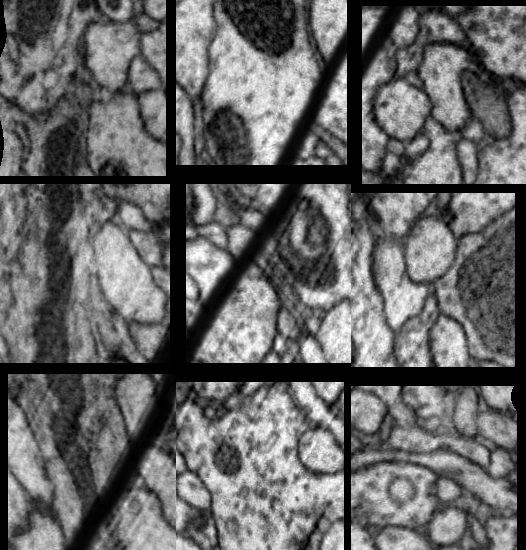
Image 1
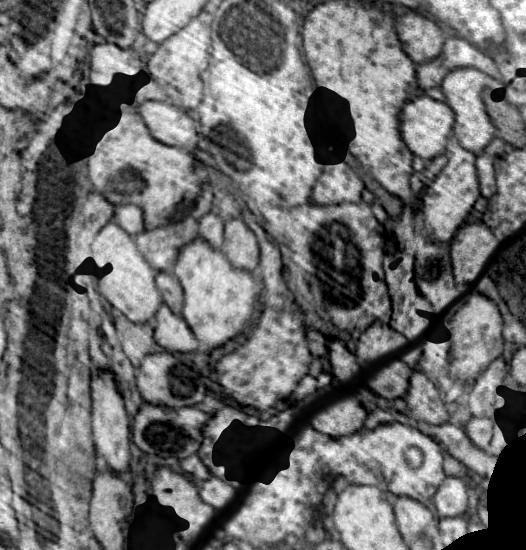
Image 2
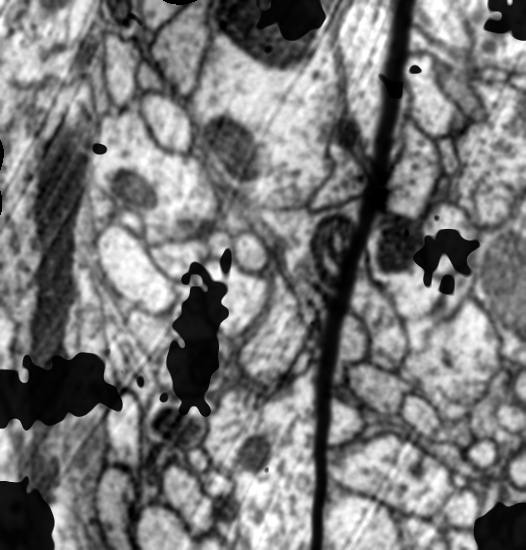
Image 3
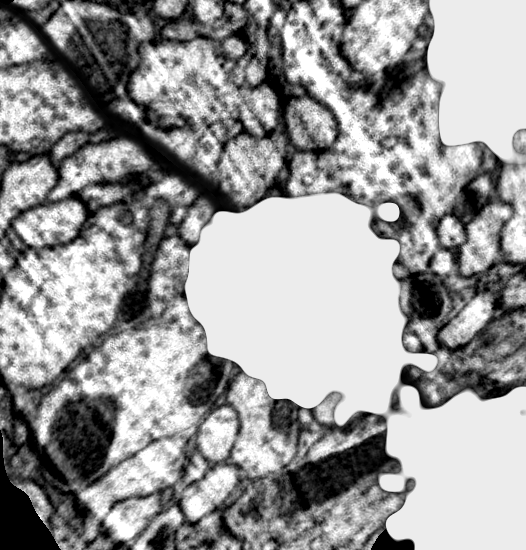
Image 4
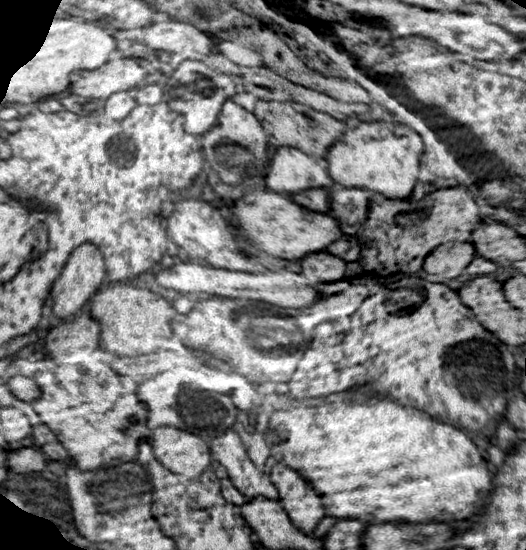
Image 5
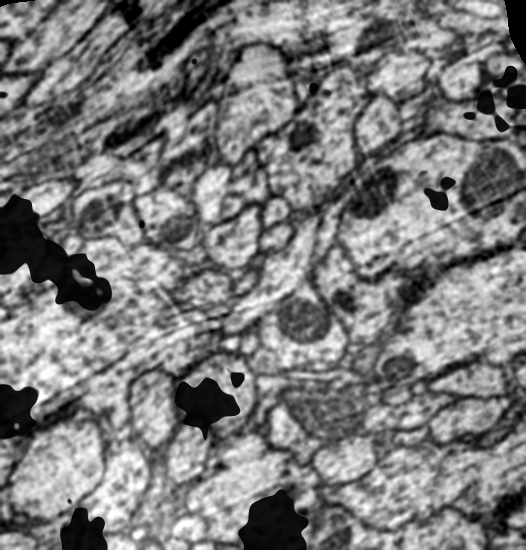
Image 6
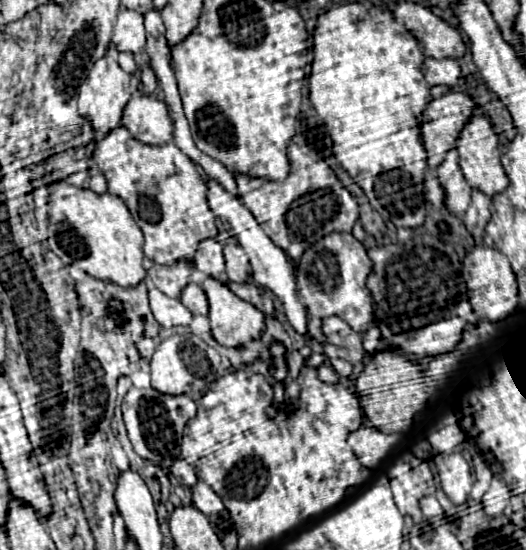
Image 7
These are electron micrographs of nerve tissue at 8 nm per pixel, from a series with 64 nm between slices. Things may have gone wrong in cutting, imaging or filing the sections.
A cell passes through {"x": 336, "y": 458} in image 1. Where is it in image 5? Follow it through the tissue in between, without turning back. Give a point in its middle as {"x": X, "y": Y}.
{"x": 80, "y": 278}

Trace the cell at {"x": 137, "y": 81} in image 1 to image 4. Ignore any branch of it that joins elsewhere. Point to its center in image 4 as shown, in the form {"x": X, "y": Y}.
{"x": 197, "y": 467}

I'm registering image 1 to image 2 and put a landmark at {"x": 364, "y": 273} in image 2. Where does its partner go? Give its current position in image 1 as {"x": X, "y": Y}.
{"x": 331, "y": 245}

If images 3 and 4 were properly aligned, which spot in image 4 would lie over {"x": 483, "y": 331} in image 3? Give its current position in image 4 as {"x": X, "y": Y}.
{"x": 151, "y": 72}

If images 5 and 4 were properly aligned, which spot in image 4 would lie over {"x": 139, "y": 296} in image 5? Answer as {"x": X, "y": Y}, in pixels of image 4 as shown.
{"x": 266, "y": 178}

